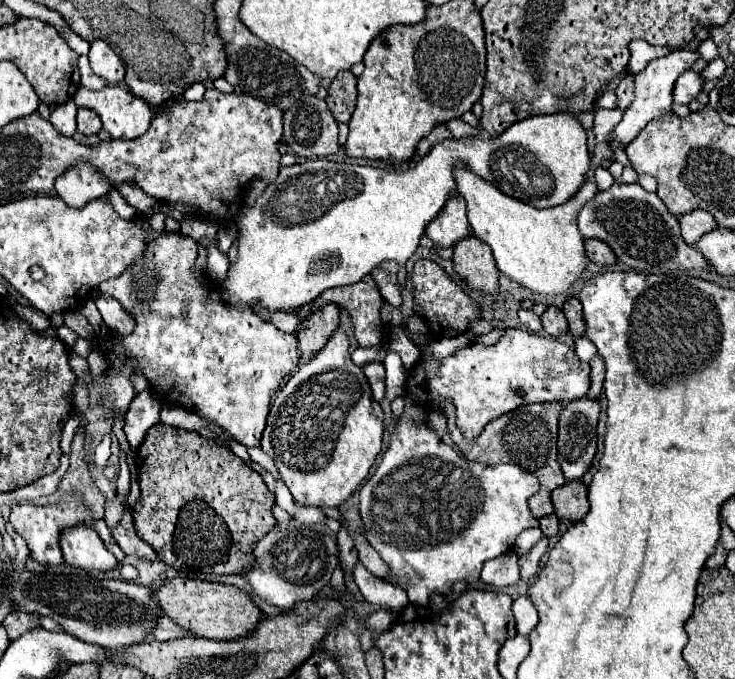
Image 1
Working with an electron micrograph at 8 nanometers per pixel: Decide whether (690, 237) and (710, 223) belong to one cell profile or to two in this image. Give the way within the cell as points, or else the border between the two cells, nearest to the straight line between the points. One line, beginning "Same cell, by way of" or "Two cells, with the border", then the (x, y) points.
Same cell, by way of (700, 229)

